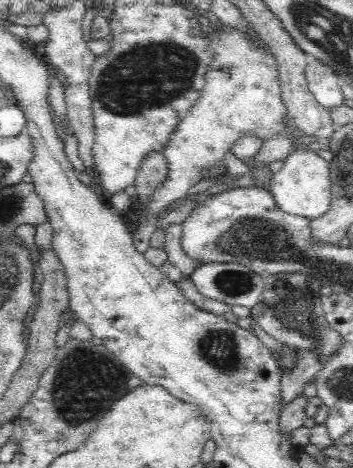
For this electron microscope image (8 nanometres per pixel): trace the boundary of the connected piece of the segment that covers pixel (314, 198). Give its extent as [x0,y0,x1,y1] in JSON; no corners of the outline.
[269,147,331,220]

